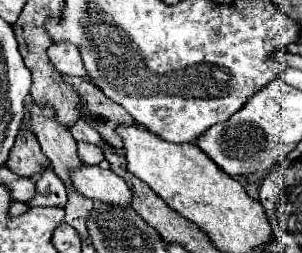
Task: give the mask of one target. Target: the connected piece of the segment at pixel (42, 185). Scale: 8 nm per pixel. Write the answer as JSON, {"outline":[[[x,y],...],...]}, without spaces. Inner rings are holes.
{"outline":[[[44,171],[40,177],[36,177],[36,195],[26,203],[28,207],[64,207],[68,201],[64,183],[50,171]]]}

